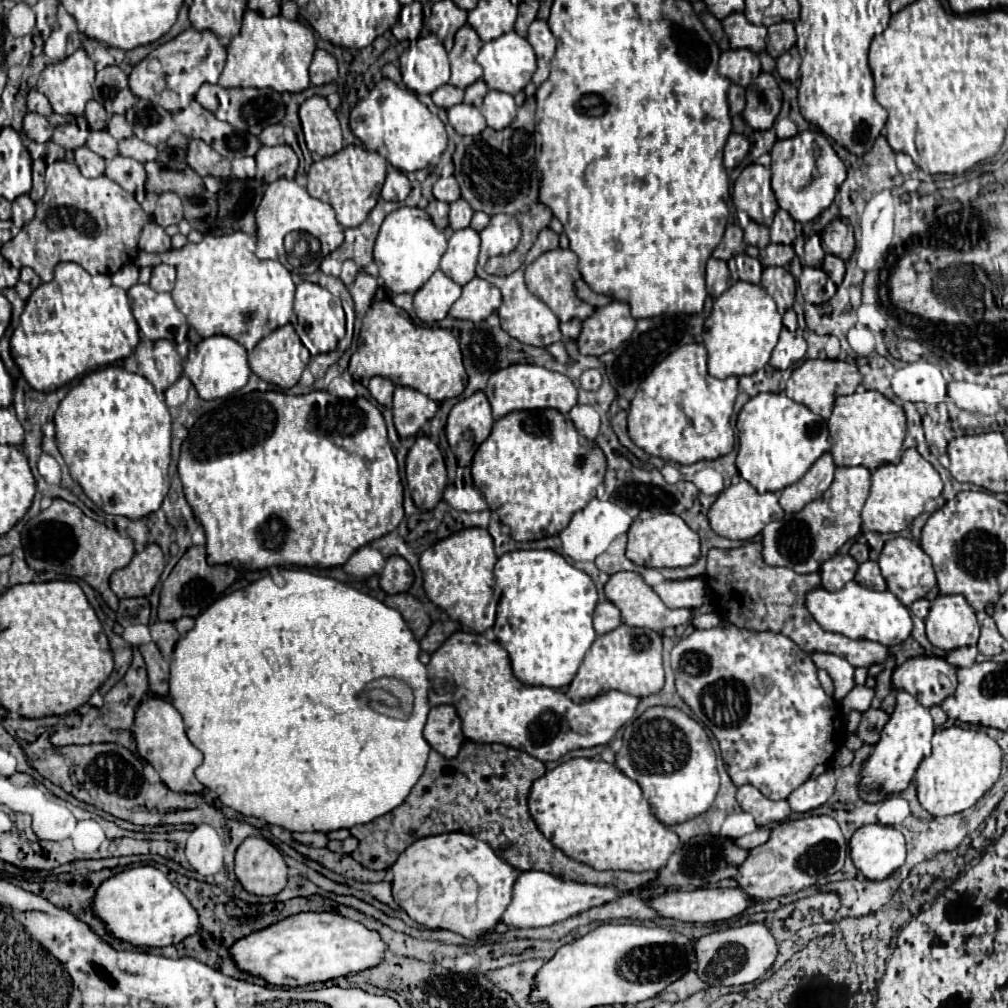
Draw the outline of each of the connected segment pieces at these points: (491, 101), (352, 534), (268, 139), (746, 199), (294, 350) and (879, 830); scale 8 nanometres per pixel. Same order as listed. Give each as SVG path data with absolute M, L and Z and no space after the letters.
M489 91L483 99L481 113L483 113L483 117L491 129L503 129L517 115L515 99L503 91Z
M253 391L247 395L231 395L221 405L205 413L191 429L189 437L181 445L179 459L179 477L183 481L185 497L191 509L195 511L197 521L203 525L207 535L207 563L225 565L225 563L243 563L249 569L267 569L273 565L297 565L297 567L337 567L343 565L359 547L391 533L403 519L403 485L397 469L397 459L387 439L387 429L381 411L371 405L365 397L341 399L327 391L311 391L307 395L287 395L281 391Z
M277 123L277 125L265 127L263 133L259 135L259 141L263 145L281 145L283 143L283 125Z
M763 165L745 167L735 181L733 203L737 211L745 211L749 219L769 227L777 211L777 201L771 189L771 171Z
M285 325L285 327L275 329L271 335L261 339L257 343L257 347L249 353L251 371L257 377L261 377L263 381L277 385L279 389L291 389L299 381L299 377L301 377L301 373L303 373L303 369L306 368L310 359L311 355L308 349L301 343L301 339L295 333L293 325Z
M889 825L859 827L849 841L851 845L855 867L871 881L887 879L905 861L905 837Z

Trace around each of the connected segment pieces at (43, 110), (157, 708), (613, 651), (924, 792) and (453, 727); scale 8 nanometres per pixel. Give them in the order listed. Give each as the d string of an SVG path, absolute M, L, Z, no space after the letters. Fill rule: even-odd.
M31 89L27 99L29 99L29 101L27 101L27 109L29 109L31 113L39 113L39 115L43 115L43 117L49 117L49 115L53 113L47 97L45 97L43 93L39 93L37 89Z
M149 697L145 703L141 703L137 713L135 713L133 731L135 731L135 743L137 743L139 755L147 763L151 763L155 767L155 771L161 777L161 781L171 791L191 793L191 795L203 795L205 793L205 785L199 783L195 779L195 775L193 775L193 771L201 765L203 755L187 739L183 719L181 719L179 711L169 701L163 701L163 699L157 699L157 697Z
M619 625L607 635L599 635L591 649L587 651L575 679L567 689L567 697L573 701L583 701L607 693L611 689L647 697L663 689L663 661L661 661L661 635L651 629L639 629L629 625Z
M949 727L933 735L933 751L915 771L915 787L919 803L931 815L953 815L971 809L985 791L993 787L1001 771L1001 749L981 729Z
M453 705L431 707L429 721L425 725L423 735L435 751L445 755L447 759L455 757L465 739L461 731L461 719L457 715L457 709Z

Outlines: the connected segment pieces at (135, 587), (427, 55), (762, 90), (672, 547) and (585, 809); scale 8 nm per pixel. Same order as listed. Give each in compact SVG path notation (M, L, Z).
M147 545L141 553L135 553L135 557L131 559L131 563L119 571L115 571L111 575L111 589L119 599L127 599L127 597L149 597L155 583L159 581L161 573L165 569L165 559L163 553L157 545Z
M435 35L420 37L399 59L402 81L407 89L433 93L449 83L449 59L443 43Z
M761 73L747 89L747 107L743 119L755 131L771 129L781 109L781 89L771 73Z
M645 509L627 531L627 559L641 567L689 567L699 559L699 537L679 515Z
M575 757L547 771L531 787L529 811L555 847L595 869L659 871L679 847L675 831L651 813L639 783L605 761Z

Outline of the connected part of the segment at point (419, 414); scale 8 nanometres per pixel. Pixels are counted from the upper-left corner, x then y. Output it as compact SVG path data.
M397 387L393 399L393 421L401 439L415 435L425 421L433 417L437 411L437 403L427 395L411 389Z

